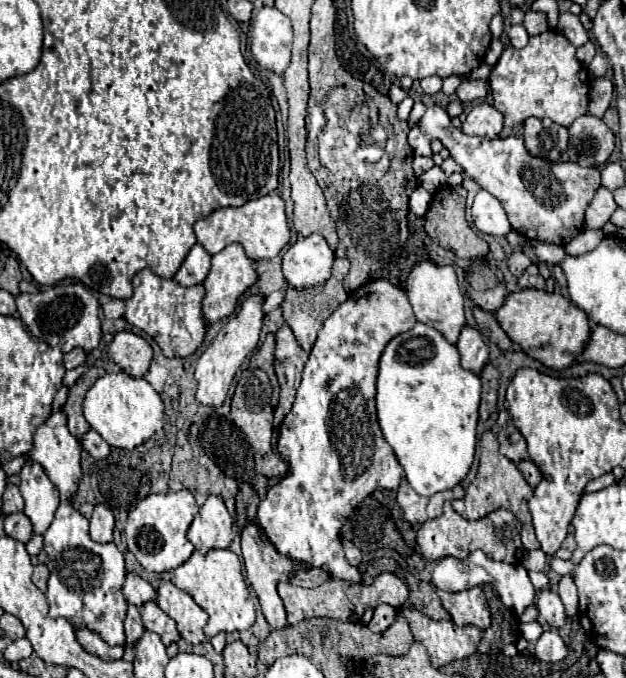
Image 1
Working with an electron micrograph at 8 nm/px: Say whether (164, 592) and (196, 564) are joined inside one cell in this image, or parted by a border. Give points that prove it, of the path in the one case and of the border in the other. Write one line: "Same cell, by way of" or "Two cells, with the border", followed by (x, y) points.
Two cells, with the border (170, 580), (181, 591), (189, 593), (193, 597), (193, 601), (207, 613), (208, 621), (205, 627), (203, 627), (203, 633), (207, 639)

